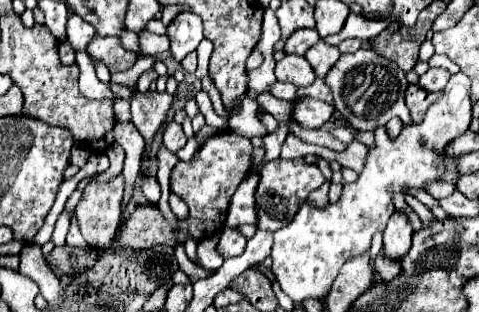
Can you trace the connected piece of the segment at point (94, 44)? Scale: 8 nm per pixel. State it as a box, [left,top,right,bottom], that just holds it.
[87,35,137,73]

